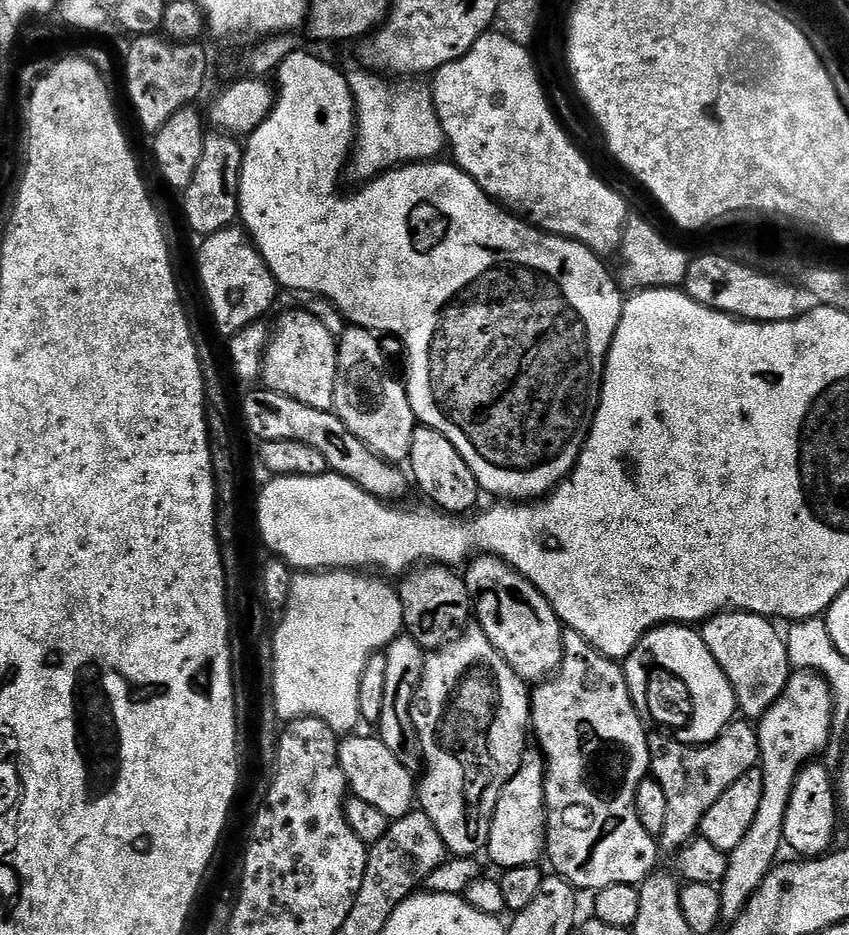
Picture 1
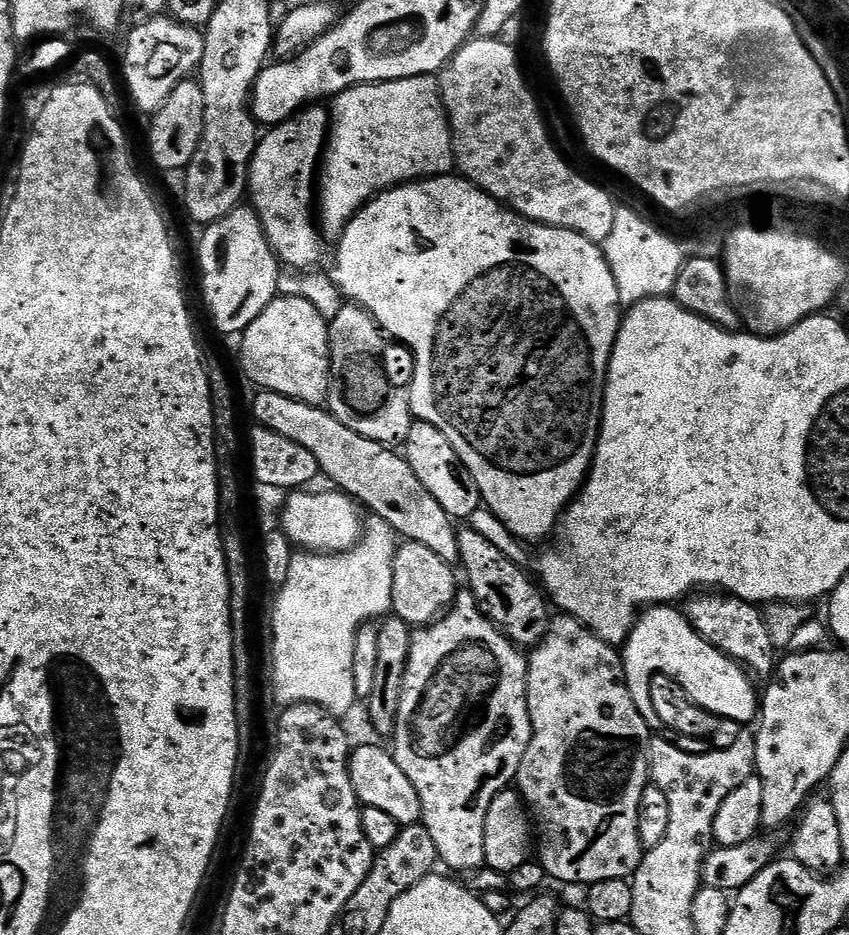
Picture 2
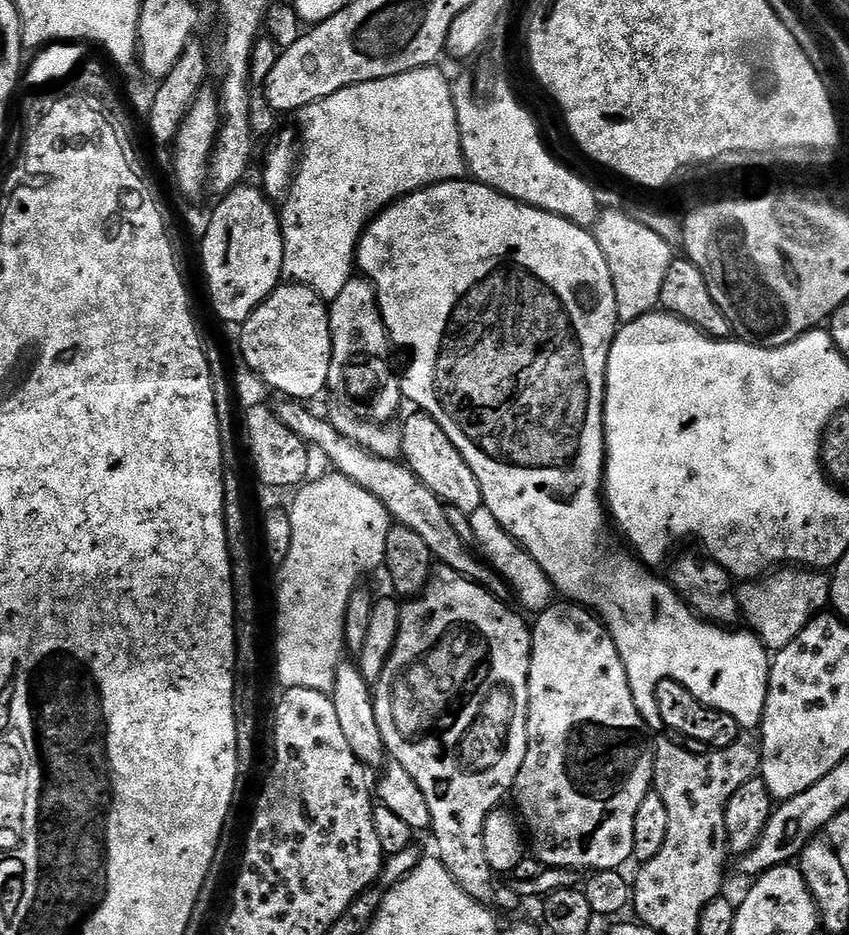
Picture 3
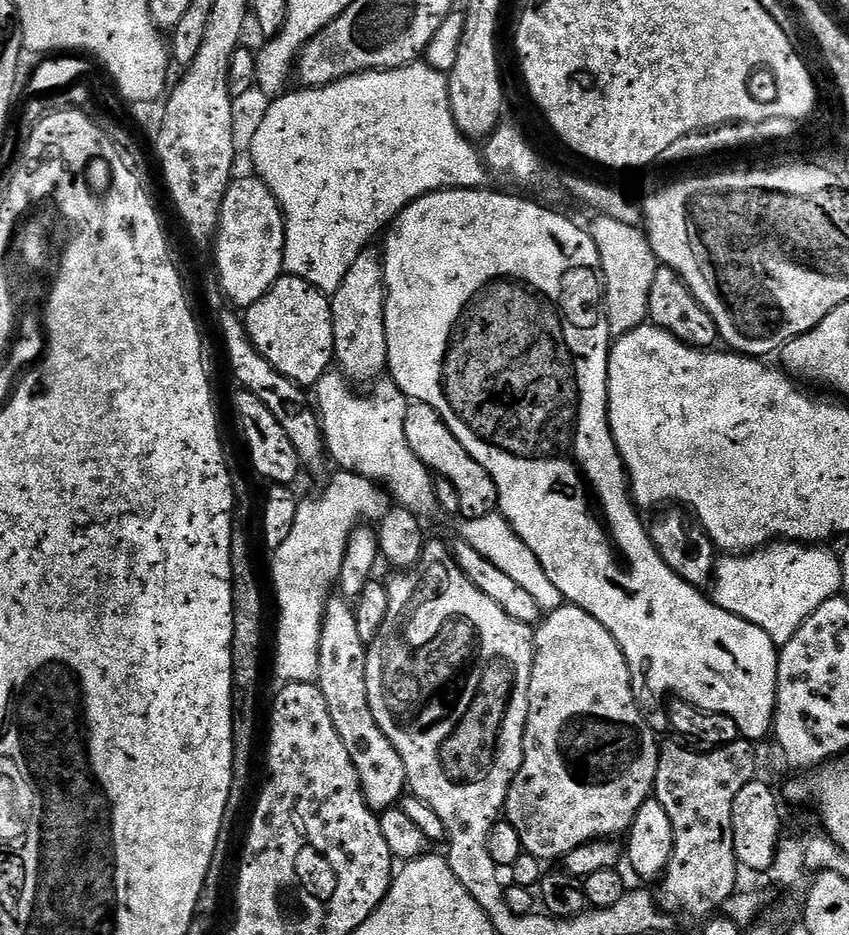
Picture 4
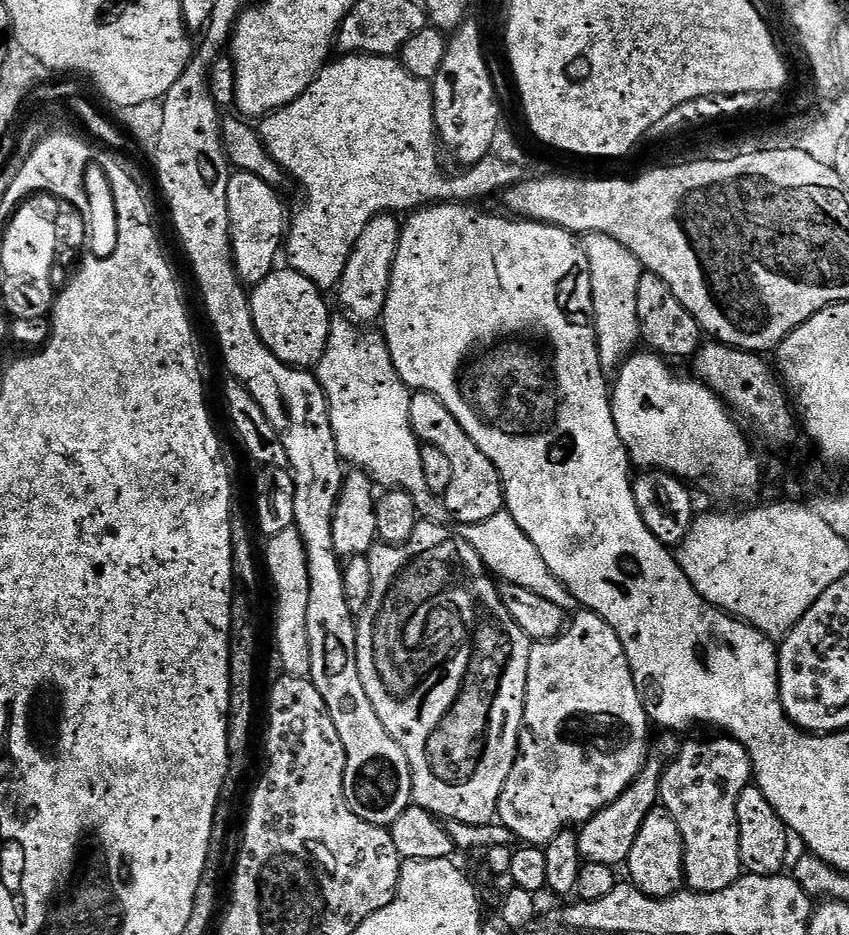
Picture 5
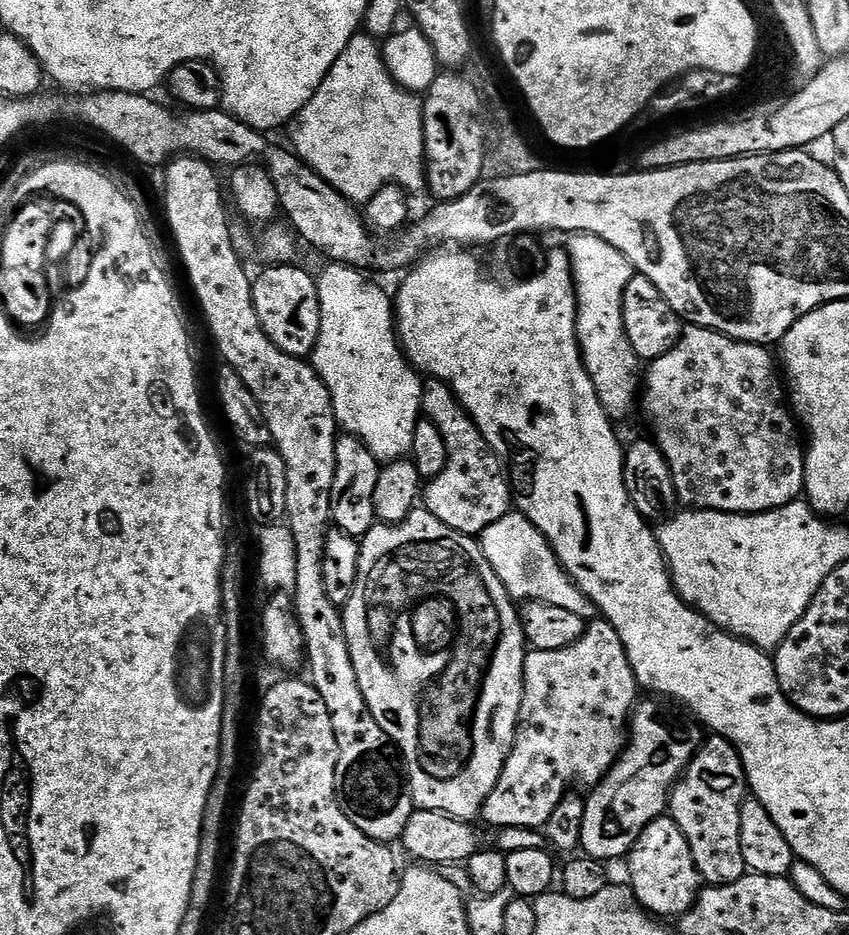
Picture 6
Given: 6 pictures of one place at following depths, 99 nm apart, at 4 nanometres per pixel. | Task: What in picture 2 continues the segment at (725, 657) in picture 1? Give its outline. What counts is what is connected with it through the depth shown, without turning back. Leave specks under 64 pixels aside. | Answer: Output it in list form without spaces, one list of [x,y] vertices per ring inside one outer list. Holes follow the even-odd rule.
[[[700,590],[683,601],[682,611],[690,622],[690,626],[710,646],[714,646],[722,654],[743,666],[753,677],[771,677],[778,663],[778,649],[770,642],[770,630],[764,621],[764,613],[759,607],[746,602],[737,596],[729,596],[727,592],[719,590]]]

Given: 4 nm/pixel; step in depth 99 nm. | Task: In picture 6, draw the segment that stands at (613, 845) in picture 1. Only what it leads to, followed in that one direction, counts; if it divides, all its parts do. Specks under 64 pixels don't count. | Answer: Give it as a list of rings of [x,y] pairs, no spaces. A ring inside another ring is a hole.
[[[603,618],[591,621],[582,638],[562,650],[529,651],[524,658],[524,693],[516,741],[498,778],[498,786],[490,790],[482,806],[482,820],[493,824],[492,828],[496,830],[506,827],[540,830],[554,806],[558,806],[560,799],[575,785],[572,784],[575,780],[581,780],[587,786],[599,784],[628,742],[628,725],[638,700],[636,692],[636,675],[626,658],[622,638],[618,638],[614,626]]]

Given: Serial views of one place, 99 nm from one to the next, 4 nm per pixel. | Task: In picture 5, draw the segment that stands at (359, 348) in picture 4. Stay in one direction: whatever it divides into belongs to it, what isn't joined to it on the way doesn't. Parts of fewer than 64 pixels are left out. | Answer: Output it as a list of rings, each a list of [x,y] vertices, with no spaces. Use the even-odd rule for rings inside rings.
[[[384,212],[370,220],[366,230],[358,237],[354,250],[349,254],[338,285],[343,315],[361,325],[372,326],[384,315],[386,298],[392,281],[392,267],[400,241],[401,221],[393,213]]]

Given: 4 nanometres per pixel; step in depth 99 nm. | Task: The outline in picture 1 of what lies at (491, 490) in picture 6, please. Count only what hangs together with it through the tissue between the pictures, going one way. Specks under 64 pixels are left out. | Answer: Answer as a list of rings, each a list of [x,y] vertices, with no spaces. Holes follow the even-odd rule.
[[[416,427],[406,464],[407,467],[412,467],[410,476],[415,487],[417,484],[440,511],[449,514],[468,514],[477,507],[475,504],[479,502],[480,496],[482,497],[480,484],[474,478],[474,470],[466,466],[462,454],[454,450],[454,445],[450,443],[450,438],[446,438],[446,434],[438,434],[438,430],[433,428]]]

